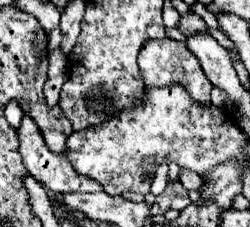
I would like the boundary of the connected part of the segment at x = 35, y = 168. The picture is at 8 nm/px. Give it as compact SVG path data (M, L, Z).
M25 116L25 118L21 120L21 128L19 128L17 132L19 132L19 142L21 142L19 152L21 152L21 158L23 158L23 164L25 164L27 172L29 172L41 186L45 186L45 188L49 188L49 190L103 192L103 190L101 190L101 184L95 184L95 180L89 180L87 176L77 174L75 168L73 168L61 154L53 154L53 152L45 146L45 142L43 142L43 138L41 138L41 132L39 132L37 124L35 124L29 116Z

